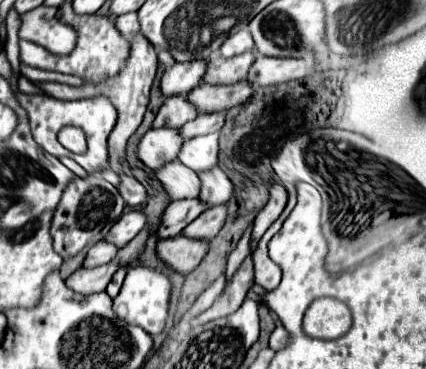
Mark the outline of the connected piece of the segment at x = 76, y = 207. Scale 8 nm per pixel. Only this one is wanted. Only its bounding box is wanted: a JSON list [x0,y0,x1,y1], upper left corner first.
[52,174,124,256]

